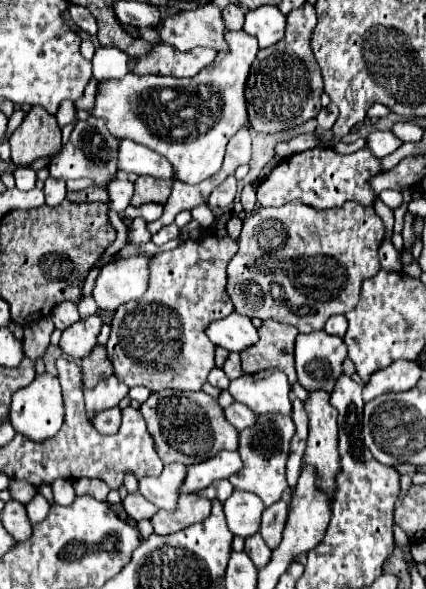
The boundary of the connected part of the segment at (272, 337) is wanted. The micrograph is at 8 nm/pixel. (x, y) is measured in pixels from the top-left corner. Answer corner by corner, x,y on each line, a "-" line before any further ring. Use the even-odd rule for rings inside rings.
264,321
258,329
260,341
242,351
242,369
244,373
258,373
262,369
280,369
288,375
290,385
294,385
296,369
294,369
294,339
298,335
296,327
278,323
278,321

